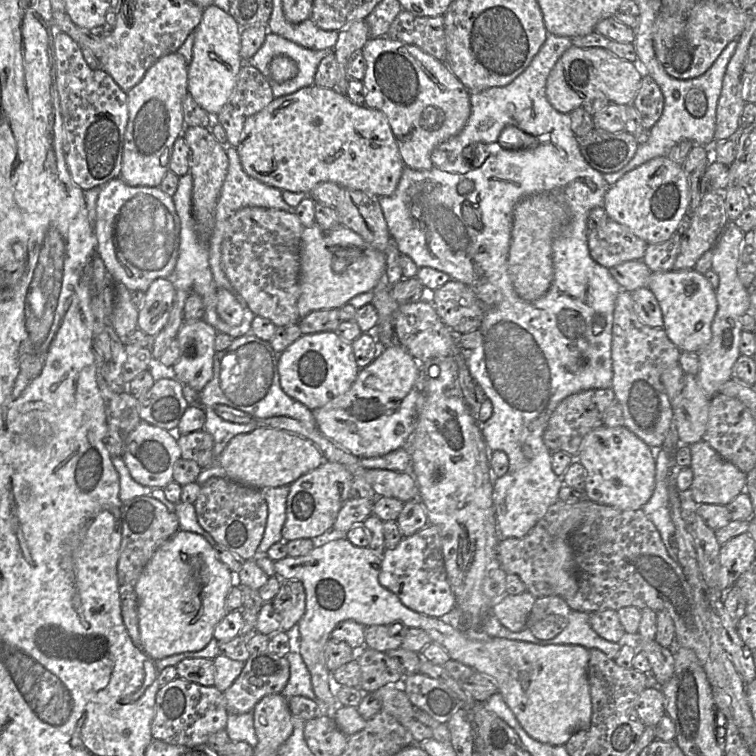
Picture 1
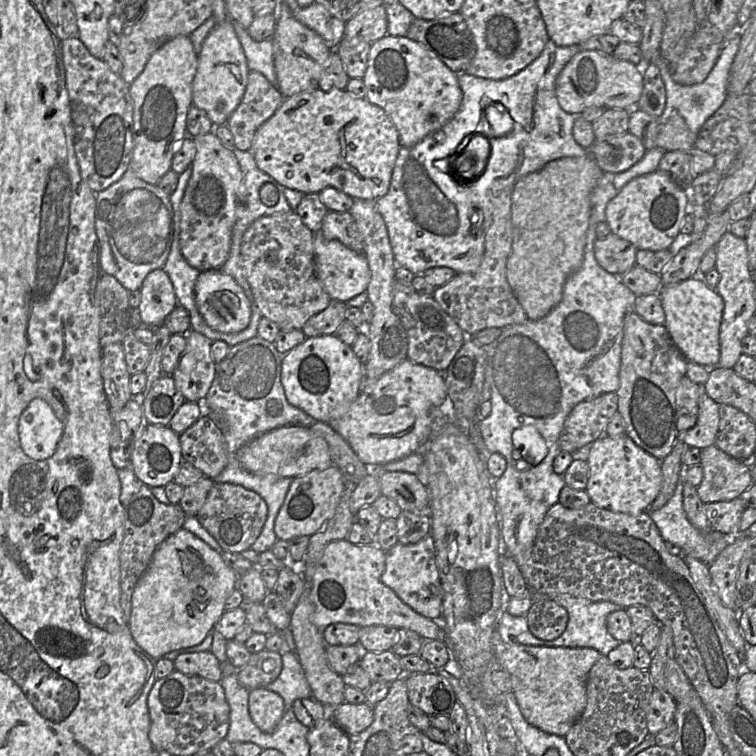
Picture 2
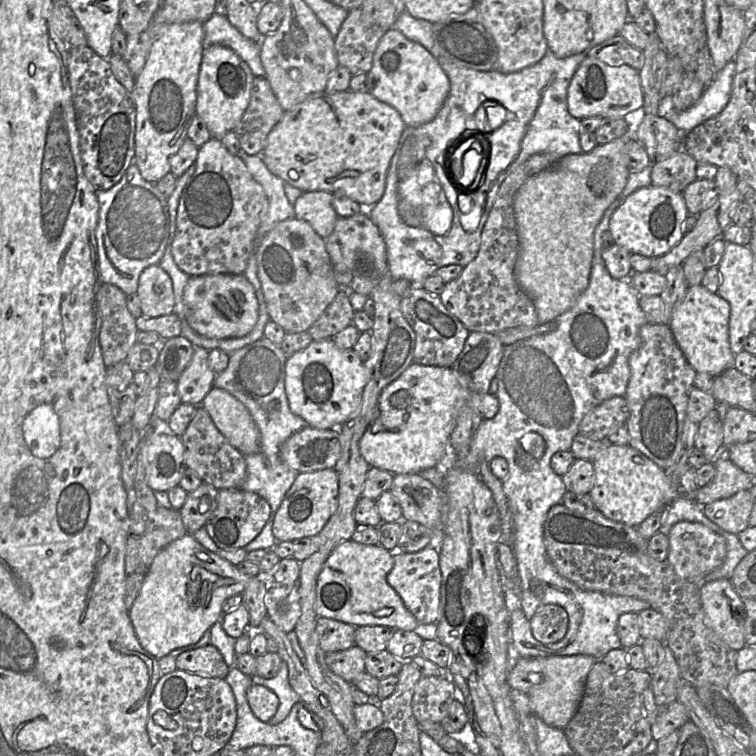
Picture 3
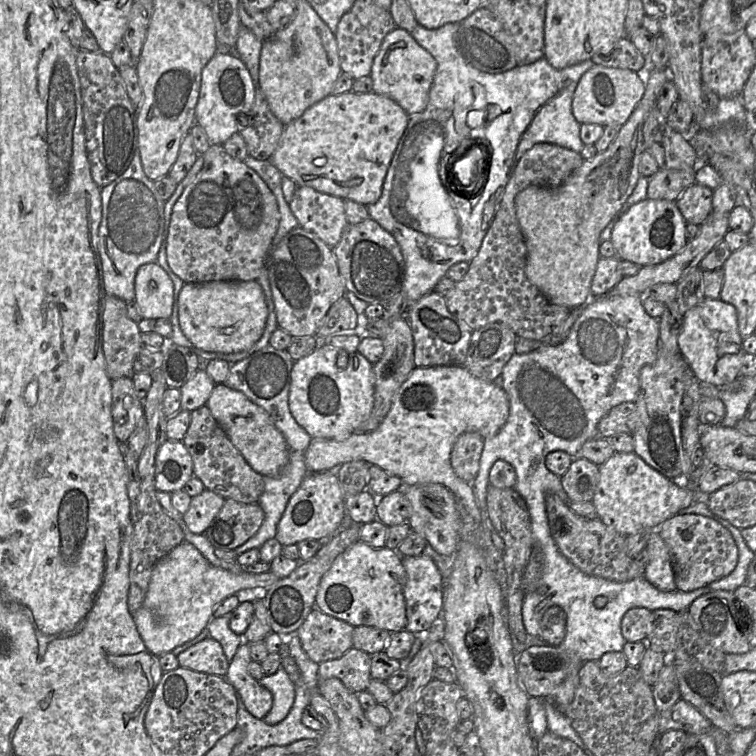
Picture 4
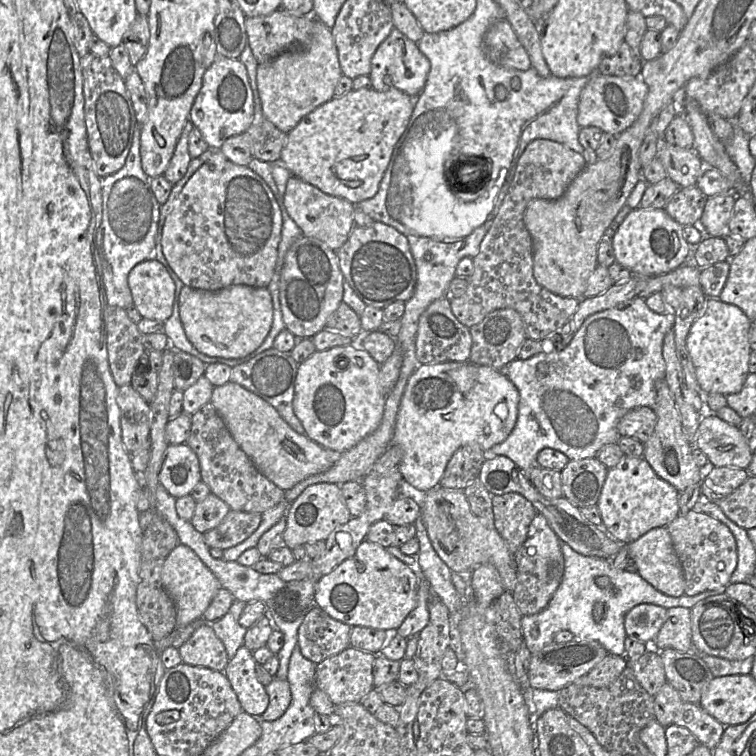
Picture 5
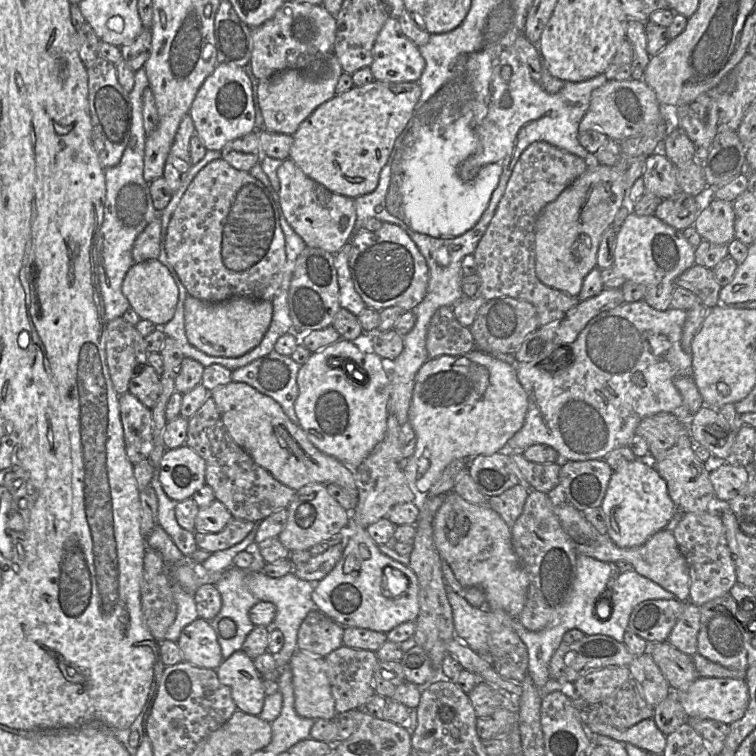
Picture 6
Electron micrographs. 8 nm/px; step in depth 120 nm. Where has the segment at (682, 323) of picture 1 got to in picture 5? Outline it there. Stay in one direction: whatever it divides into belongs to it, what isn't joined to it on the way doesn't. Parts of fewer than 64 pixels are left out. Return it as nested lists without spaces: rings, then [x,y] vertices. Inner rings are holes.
[[[707,298],[703,314],[692,324],[686,345],[695,368],[699,386],[705,394],[727,396],[741,391],[749,374],[749,330],[753,322],[733,304]]]

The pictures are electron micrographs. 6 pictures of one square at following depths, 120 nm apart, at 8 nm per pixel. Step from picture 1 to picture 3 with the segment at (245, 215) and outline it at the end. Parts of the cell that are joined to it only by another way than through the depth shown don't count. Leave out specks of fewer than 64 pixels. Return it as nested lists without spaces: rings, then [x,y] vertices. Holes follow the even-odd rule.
[[[296,217],[279,222],[264,236],[256,250],[256,260],[270,320],[281,326],[286,333],[307,332],[341,291],[326,248],[326,239],[308,222]]]

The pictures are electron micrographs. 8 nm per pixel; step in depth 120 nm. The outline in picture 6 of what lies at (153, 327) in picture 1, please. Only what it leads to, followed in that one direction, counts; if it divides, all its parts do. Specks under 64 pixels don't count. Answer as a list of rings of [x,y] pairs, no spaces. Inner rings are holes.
[[[159,260],[134,263],[125,275],[122,292],[139,317],[152,322],[156,328],[163,327],[175,314],[179,289],[168,268]]]

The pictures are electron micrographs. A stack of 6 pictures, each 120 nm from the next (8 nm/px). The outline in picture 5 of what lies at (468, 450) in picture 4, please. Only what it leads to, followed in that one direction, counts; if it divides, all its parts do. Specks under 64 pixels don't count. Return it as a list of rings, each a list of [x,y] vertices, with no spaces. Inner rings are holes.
[[[478,447],[459,448],[449,460],[439,486],[447,490],[463,491],[478,479],[484,461],[484,452]]]

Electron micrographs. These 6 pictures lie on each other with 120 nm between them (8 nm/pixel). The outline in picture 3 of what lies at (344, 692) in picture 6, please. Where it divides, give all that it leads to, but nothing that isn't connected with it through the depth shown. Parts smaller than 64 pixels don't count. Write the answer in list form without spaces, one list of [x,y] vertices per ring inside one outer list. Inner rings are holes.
[[[353,645],[346,650],[327,653],[325,657],[330,670],[351,683],[365,672],[366,656],[366,651]]]

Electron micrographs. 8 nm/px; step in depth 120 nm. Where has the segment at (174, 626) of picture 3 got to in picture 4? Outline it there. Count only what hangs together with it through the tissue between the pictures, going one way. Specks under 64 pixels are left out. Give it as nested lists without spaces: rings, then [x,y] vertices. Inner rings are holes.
[[[183,541],[154,566],[141,607],[133,613],[137,630],[147,649],[161,656],[198,636],[213,618],[216,606],[240,590],[265,590],[280,578],[268,571],[250,573],[213,566],[189,542]]]

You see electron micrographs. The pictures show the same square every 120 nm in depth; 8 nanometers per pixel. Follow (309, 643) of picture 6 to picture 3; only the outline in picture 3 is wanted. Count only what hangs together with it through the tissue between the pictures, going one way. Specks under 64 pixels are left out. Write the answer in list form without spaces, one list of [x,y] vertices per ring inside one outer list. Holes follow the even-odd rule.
[[[318,617],[317,634],[325,653],[346,650],[355,644],[356,627],[331,618]]]

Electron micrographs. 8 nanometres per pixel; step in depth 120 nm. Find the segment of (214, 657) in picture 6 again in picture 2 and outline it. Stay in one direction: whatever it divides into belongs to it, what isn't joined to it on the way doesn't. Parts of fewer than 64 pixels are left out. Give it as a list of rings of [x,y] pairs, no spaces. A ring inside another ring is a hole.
[[[210,650],[182,653],[173,662],[175,669],[184,674],[197,675],[217,682],[222,679],[221,663]]]

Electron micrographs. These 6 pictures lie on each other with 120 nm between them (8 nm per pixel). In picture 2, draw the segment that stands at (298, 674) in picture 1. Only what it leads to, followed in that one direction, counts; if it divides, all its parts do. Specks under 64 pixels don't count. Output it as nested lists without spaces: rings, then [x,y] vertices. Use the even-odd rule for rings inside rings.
[[[284,650],[282,663],[281,673],[266,689],[278,693],[288,710],[292,708],[295,700],[312,697],[312,690],[295,651]]]

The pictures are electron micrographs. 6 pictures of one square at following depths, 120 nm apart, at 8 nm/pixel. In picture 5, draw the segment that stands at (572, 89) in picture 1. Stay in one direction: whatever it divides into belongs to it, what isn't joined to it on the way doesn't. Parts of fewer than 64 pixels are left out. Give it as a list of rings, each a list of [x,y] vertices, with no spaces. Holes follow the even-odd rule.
[[[595,74],[580,94],[578,124],[580,127],[597,127],[604,133],[618,136],[636,121],[643,109],[647,93],[648,87],[640,77]]]

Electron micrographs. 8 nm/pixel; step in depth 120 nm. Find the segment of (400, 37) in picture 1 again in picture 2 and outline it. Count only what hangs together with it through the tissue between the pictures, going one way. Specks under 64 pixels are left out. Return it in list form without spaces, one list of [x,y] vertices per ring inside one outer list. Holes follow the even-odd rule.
[[[460,12],[435,20],[415,18],[406,37],[420,43],[455,73],[464,72],[477,51],[474,37]]]

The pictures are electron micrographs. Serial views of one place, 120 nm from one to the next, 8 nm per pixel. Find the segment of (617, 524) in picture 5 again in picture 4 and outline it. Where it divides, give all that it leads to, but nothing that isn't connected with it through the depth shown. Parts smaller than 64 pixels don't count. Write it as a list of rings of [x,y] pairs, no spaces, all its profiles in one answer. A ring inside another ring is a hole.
[[[615,452],[599,466],[599,480],[592,504],[598,518],[623,536],[641,530],[656,530],[667,519],[678,514],[698,500],[708,501],[710,495],[676,485],[660,472],[649,466],[635,452]]]

